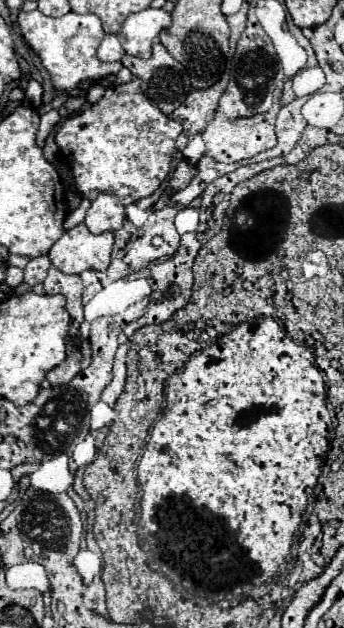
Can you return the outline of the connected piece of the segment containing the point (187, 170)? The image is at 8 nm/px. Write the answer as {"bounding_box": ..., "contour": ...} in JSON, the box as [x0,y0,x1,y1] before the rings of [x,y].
{"bounding_box":[168,160,198,192],"contour":[[[182,160],[182,162],[178,164],[178,168],[174,170],[170,182],[168,182],[168,190],[176,192],[176,190],[186,188],[186,186],[190,184],[190,180],[196,176],[196,172],[198,172],[198,170],[196,170],[196,164],[192,164],[192,162],[188,162],[188,160]]]}

